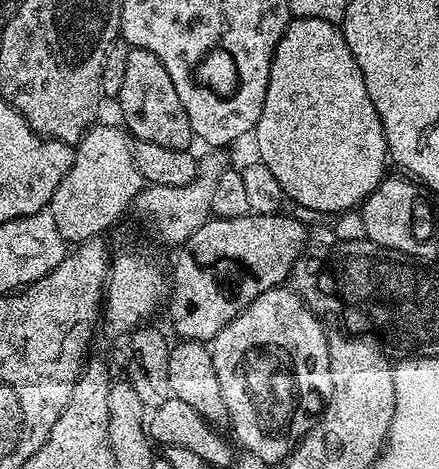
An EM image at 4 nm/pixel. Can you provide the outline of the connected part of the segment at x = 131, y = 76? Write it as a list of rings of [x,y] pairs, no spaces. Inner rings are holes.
[[[129,49],[126,56],[126,77],[122,79],[118,105],[124,113],[123,125],[133,139],[162,144],[162,148],[175,150],[188,150],[191,142],[194,142],[190,120],[186,116],[186,108],[182,108],[182,100],[178,100],[174,80],[170,80],[166,64],[162,64],[162,60],[154,56],[154,52]]]

